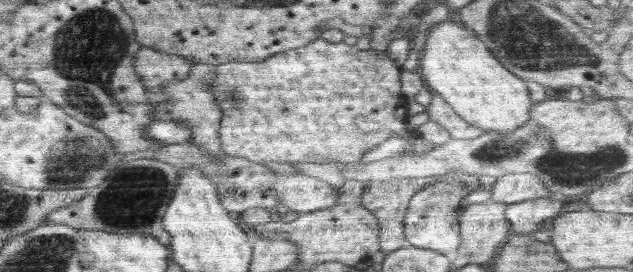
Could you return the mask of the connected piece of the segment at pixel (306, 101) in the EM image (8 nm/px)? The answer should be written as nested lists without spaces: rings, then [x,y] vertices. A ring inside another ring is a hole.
[[[323,38],[315,39],[314,41],[311,41],[309,44],[306,44],[305,46],[302,46],[298,49],[288,49],[286,51],[283,51],[282,53],[274,54],[270,57],[267,57],[264,61],[254,62],[250,63],[248,61],[231,61],[225,64],[220,64],[215,66],[215,72],[216,75],[214,76],[213,82],[211,85],[211,92],[213,93],[213,96],[215,97],[215,101],[217,101],[218,107],[221,109],[222,112],[222,121],[220,121],[220,130],[219,130],[219,138],[221,141],[221,151],[223,151],[226,155],[230,155],[232,157],[240,157],[242,159],[247,159],[248,161],[252,161],[252,163],[259,163],[263,164],[268,161],[268,163],[327,163],[328,161],[336,161],[339,163],[354,163],[356,161],[359,161],[363,155],[366,155],[367,153],[370,153],[375,146],[380,145],[383,141],[386,141],[387,139],[390,139],[391,135],[401,135],[402,137],[405,137],[408,141],[411,141],[411,145],[413,145],[406,153],[400,153],[400,154],[413,154],[413,155],[422,155],[423,153],[428,153],[429,151],[432,151],[437,147],[436,144],[433,144],[431,141],[428,141],[427,139],[424,139],[422,136],[418,135],[417,133],[408,132],[406,129],[406,122],[407,122],[407,113],[406,113],[406,97],[402,93],[401,90],[401,69],[396,65],[389,56],[389,51],[384,52],[381,54],[380,52],[377,52],[375,49],[369,48],[366,50],[360,50],[356,48],[355,45],[348,45],[344,42],[339,43],[331,43],[330,41],[326,41]]]

